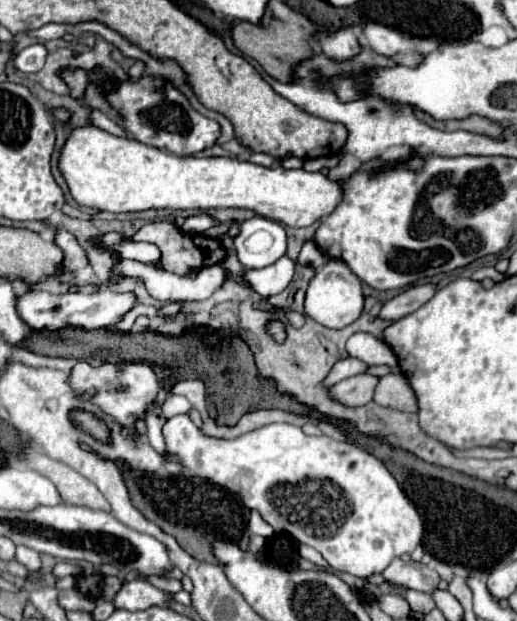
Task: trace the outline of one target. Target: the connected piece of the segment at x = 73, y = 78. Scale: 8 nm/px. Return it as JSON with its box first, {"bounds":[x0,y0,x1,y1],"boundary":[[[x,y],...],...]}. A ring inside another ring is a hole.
{"bounds":[62,69,88,99],"boundary":[[[76,69],[76,71],[72,71],[72,73],[64,73],[62,77],[64,77],[64,81],[70,85],[72,97],[74,97],[74,99],[82,99],[84,89],[86,89],[86,83],[88,83],[88,75],[86,75],[82,69]]]}

